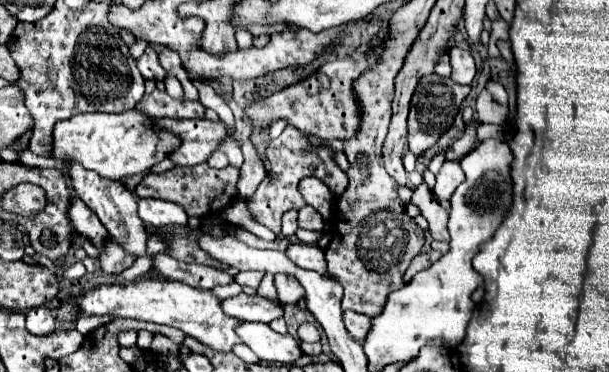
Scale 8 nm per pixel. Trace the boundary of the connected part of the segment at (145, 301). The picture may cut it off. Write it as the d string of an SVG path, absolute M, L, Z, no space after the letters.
M147 277L141 281L131 281L127 285L99 285L95 289L85 291L79 299L77 305L81 313L85 315L115 315L115 317L131 317L131 319L141 319L141 321L153 321L153 323L163 323L181 329L185 335L195 337L203 345L211 347L217 353L231 353L231 349L241 343L239 335L235 335L235 327L243 323L241 319L229 317L221 309L221 301L205 289L191 287L187 283L179 281L167 281L159 277Z

